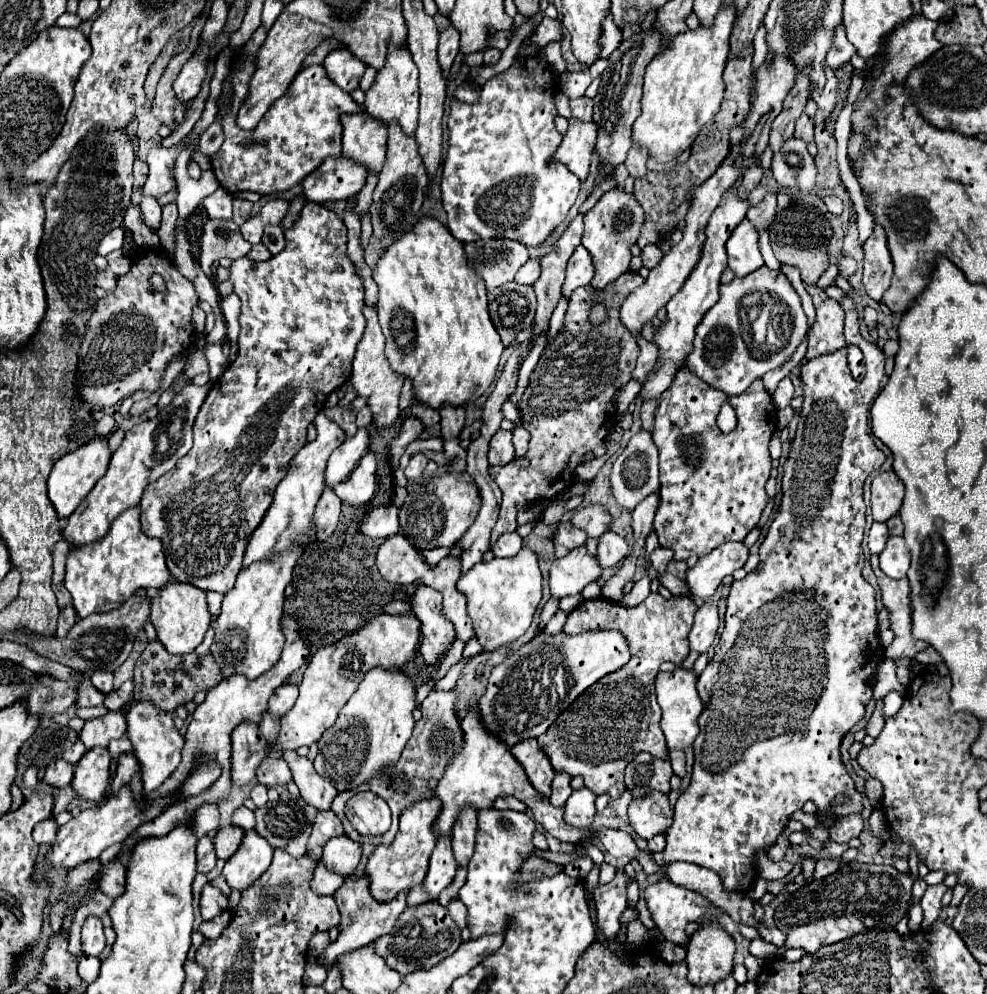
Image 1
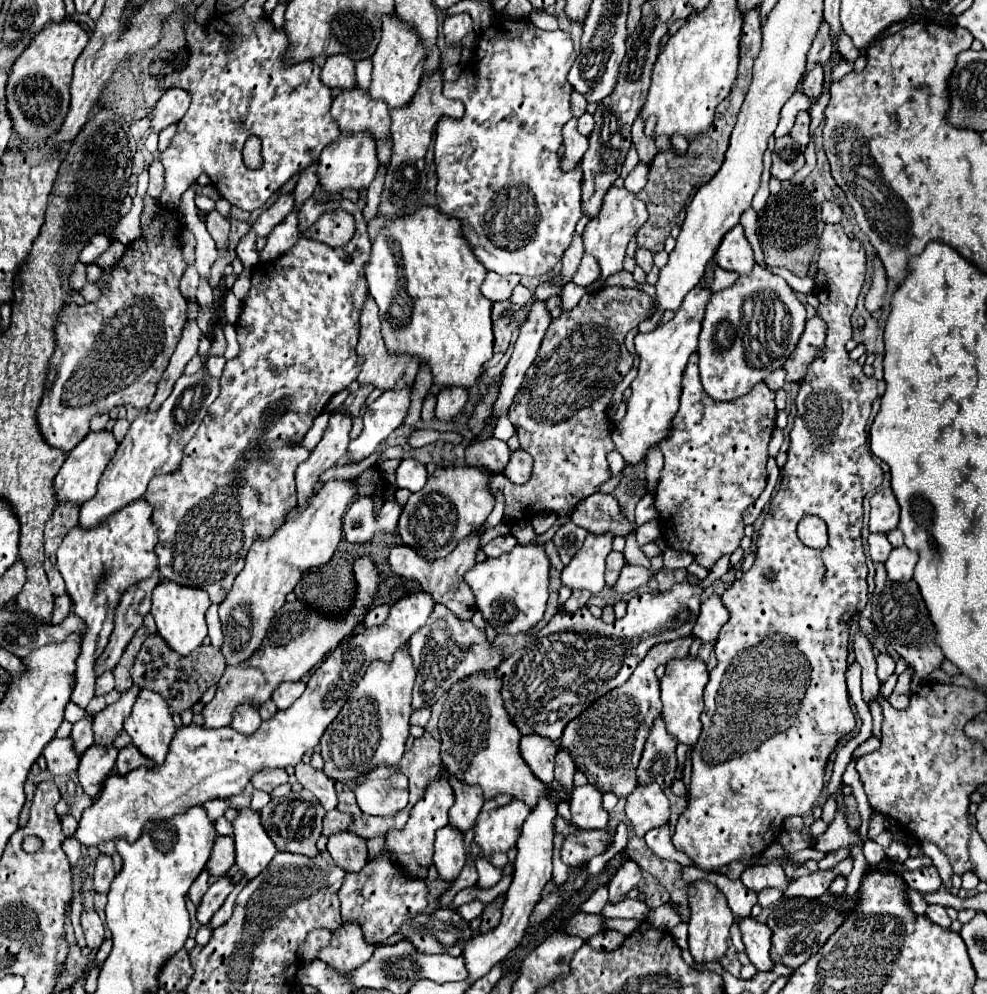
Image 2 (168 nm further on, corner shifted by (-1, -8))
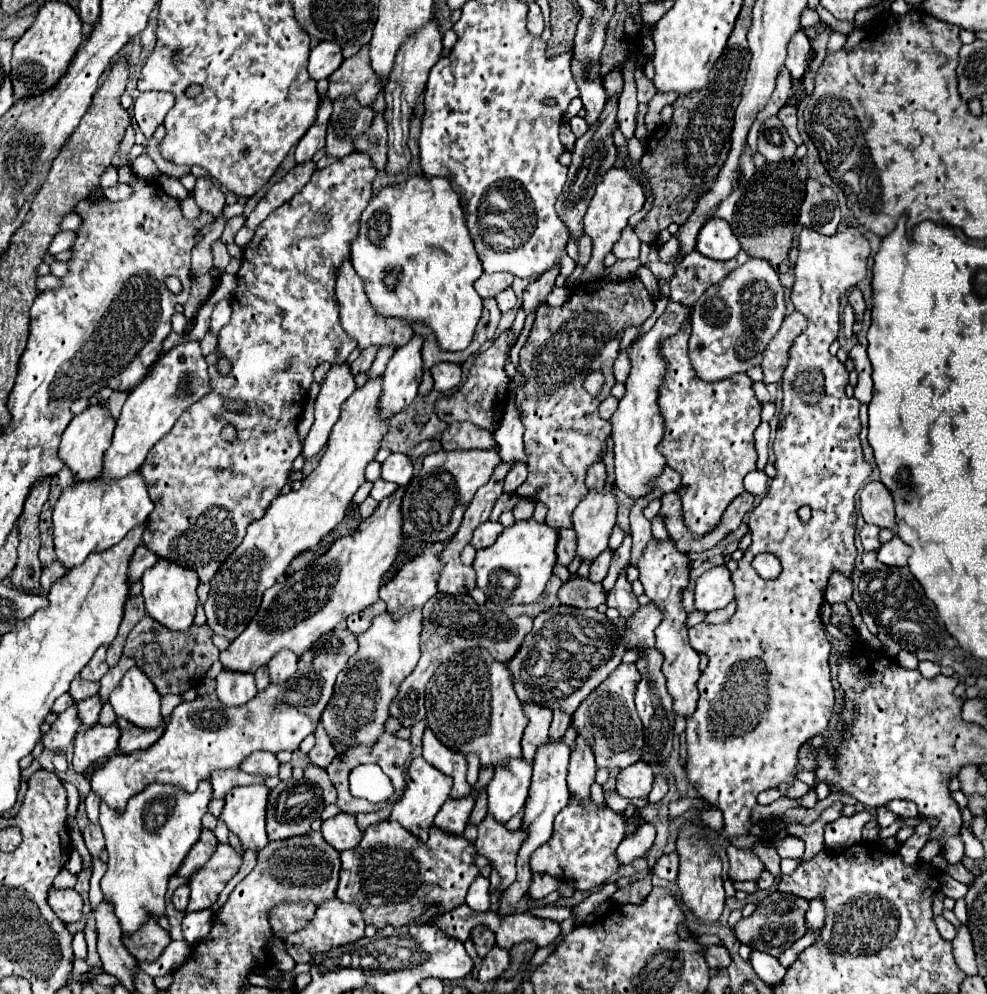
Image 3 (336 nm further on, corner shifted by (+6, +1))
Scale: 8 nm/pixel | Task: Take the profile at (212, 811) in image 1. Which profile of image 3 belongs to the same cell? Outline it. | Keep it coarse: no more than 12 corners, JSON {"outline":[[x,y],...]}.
{"outline":[[220,770],[210,776],[214,798],[224,798],[234,786],[264,782],[264,776],[242,770]]}

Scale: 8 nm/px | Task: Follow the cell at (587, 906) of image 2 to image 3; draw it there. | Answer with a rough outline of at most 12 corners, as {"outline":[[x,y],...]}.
{"outline":[[546,906],[530,910],[532,916],[562,922],[572,908]]}

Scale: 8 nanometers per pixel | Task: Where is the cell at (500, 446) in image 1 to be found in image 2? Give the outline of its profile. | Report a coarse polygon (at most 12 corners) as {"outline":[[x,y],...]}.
{"outline":[[505,441],[471,443],[467,465],[501,473],[511,449]]}

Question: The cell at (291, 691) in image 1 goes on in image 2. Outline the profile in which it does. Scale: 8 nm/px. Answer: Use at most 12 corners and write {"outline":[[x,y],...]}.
{"outline":[[303,681],[283,683],[275,689],[273,703],[287,709],[305,691]]}

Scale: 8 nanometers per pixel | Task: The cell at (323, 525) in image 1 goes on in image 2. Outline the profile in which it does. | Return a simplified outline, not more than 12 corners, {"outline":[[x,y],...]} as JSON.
{"outline":[[351,481],[251,547],[219,605],[229,667],[261,649],[301,573],[333,557]]}

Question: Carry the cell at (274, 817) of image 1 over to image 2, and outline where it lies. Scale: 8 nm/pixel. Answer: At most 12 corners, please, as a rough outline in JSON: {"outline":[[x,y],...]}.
{"outline":[[313,793],[271,799],[261,825],[279,851],[319,855],[325,809]]}

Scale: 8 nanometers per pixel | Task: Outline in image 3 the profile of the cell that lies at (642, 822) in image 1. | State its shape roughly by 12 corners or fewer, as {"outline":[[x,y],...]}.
{"outline":[[638,760],[616,776],[616,792],[646,798],[654,772]]}

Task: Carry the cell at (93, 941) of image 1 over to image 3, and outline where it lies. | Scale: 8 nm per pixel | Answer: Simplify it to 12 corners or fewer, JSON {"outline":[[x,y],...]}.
{"outline":[[50,886],[48,904],[64,924],[82,916],[74,888]]}

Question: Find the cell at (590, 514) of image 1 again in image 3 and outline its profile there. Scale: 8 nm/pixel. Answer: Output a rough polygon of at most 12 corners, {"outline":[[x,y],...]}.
{"outline":[[594,462],[586,474],[588,488],[602,488],[606,468],[602,462]]}

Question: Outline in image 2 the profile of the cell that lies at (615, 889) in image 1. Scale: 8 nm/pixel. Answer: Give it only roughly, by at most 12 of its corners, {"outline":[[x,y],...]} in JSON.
{"outline":[[625,861],[609,883],[609,903],[619,903],[641,881],[635,861]]}

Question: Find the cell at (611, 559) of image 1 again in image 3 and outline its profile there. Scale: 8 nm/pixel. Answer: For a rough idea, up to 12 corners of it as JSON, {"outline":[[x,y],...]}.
{"outline":[[604,550],[590,566],[590,582],[608,574],[612,552]]}

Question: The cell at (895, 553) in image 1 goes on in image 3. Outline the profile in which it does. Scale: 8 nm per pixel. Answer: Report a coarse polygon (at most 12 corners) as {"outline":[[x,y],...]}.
{"outline":[[898,536],[882,544],[878,560],[906,566],[912,548]]}

